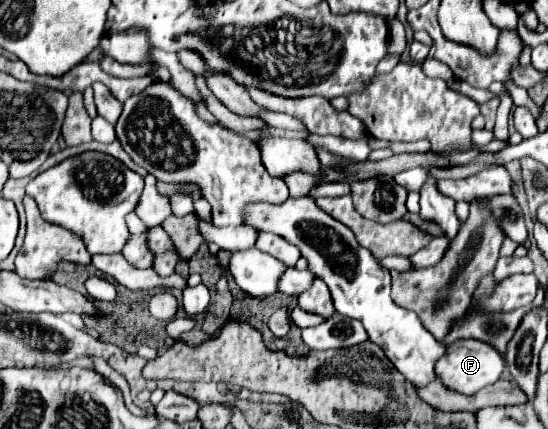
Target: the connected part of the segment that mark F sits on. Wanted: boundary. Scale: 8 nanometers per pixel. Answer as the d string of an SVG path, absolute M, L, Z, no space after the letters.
M458 339L458 343L452 343L446 349L446 355L436 363L436 373L446 387L464 395L474 395L486 385L496 383L504 367L504 355L498 355L498 351L494 351L494 347L490 347L488 343L478 343L478 339Z

